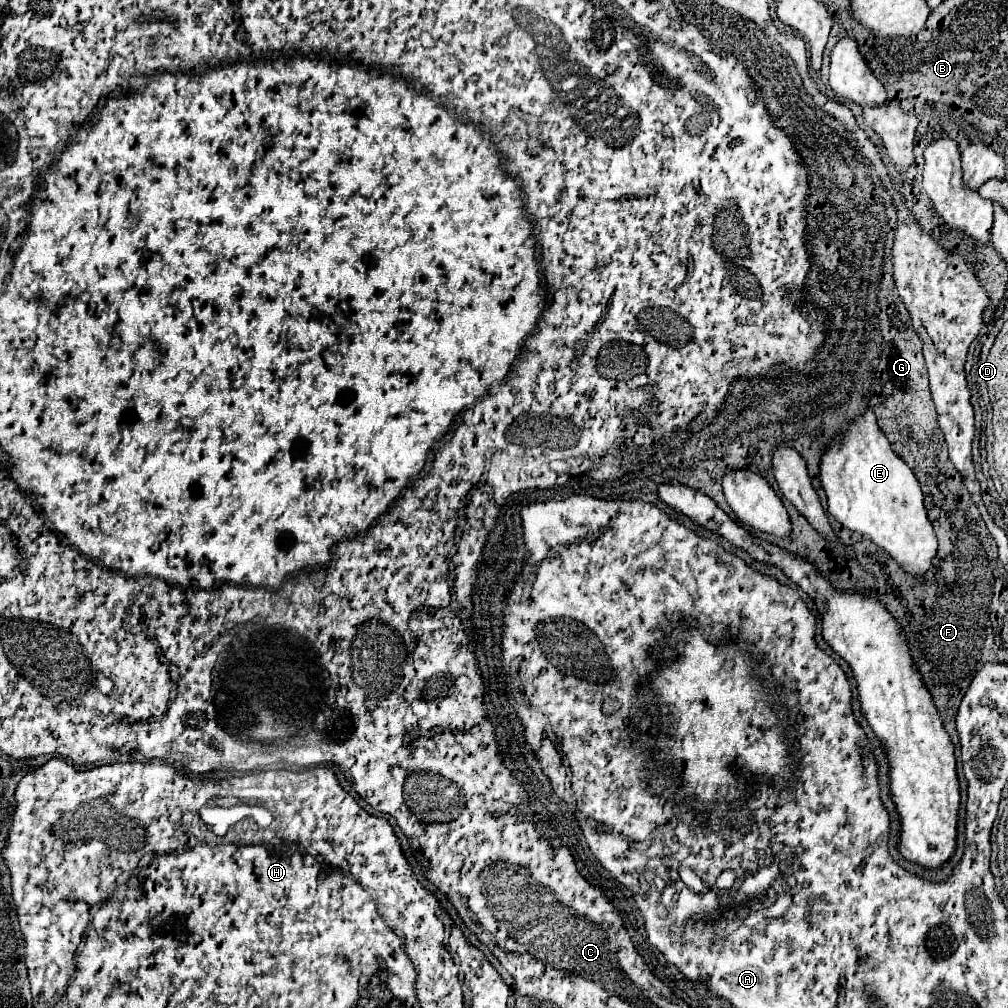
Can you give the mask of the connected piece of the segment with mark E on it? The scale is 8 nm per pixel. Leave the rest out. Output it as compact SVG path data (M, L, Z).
M871 410L827 448L821 460L821 484L827 492L827 512L843 528L869 536L907 574L923 580L937 556L937 536L927 518L915 474L893 452Z

